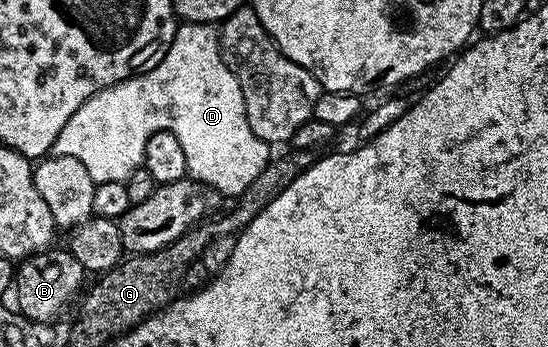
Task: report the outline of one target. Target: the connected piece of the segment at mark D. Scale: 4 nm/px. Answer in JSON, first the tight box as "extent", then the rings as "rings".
{"extent":[52,23,271,198],"rings":[[[179,23],[174,29],[174,37],[164,54],[164,58],[160,58],[160,62],[156,66],[152,66],[150,72],[139,72],[137,76],[130,76],[126,80],[121,80],[118,84],[113,84],[110,88],[100,90],[95,96],[88,98],[84,102],[84,106],[80,106],[80,110],[76,110],[76,114],[72,114],[72,118],[68,118],[68,122],[64,122],[64,130],[60,130],[52,152],[56,156],[71,156],[82,162],[97,185],[107,184],[108,182],[125,182],[137,168],[142,167],[144,146],[148,142],[148,138],[157,132],[176,134],[176,138],[180,138],[180,146],[184,146],[184,158],[188,158],[187,173],[193,179],[199,180],[201,184],[207,184],[210,188],[215,188],[223,197],[232,196],[232,198],[238,198],[246,187],[252,185],[256,176],[271,161],[271,145],[265,144],[260,138],[256,138],[256,134],[252,134],[252,126],[248,126],[248,118],[244,110],[244,94],[240,90],[240,82],[236,78],[236,74],[232,74],[232,70],[228,70],[228,66],[224,62],[222,51],[218,45],[218,28],[215,25]]]}

